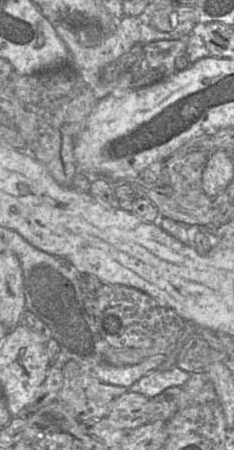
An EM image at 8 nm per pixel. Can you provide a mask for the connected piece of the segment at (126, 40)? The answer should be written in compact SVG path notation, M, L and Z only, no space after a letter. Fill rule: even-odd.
M125 16L121 19L116 19L116 29L114 32L105 36L101 41L94 46L85 46L80 43L76 28L69 21L54 22L55 30L58 36L65 43L69 52L69 65L77 71L82 79L89 85L98 100L111 94L117 87L116 81L106 81L102 78L102 71L106 66L119 59L127 53L135 44L147 44L158 40L174 40L186 39L187 35L180 35L172 32L164 32L152 28L145 24L140 16Z

